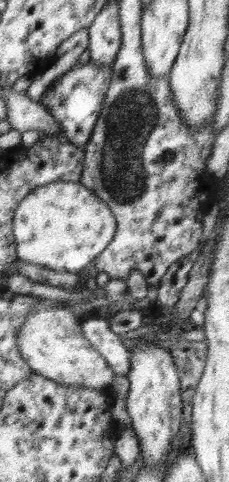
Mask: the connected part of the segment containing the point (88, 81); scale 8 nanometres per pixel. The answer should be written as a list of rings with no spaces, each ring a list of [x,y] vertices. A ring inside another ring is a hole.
[[[89,61],[87,64],[75,65],[72,70],[60,75],[49,85],[41,96],[39,102],[44,104],[47,111],[58,121],[60,130],[68,138],[68,142],[83,148],[88,144],[102,110],[106,90],[110,86],[113,64],[95,66]]]

